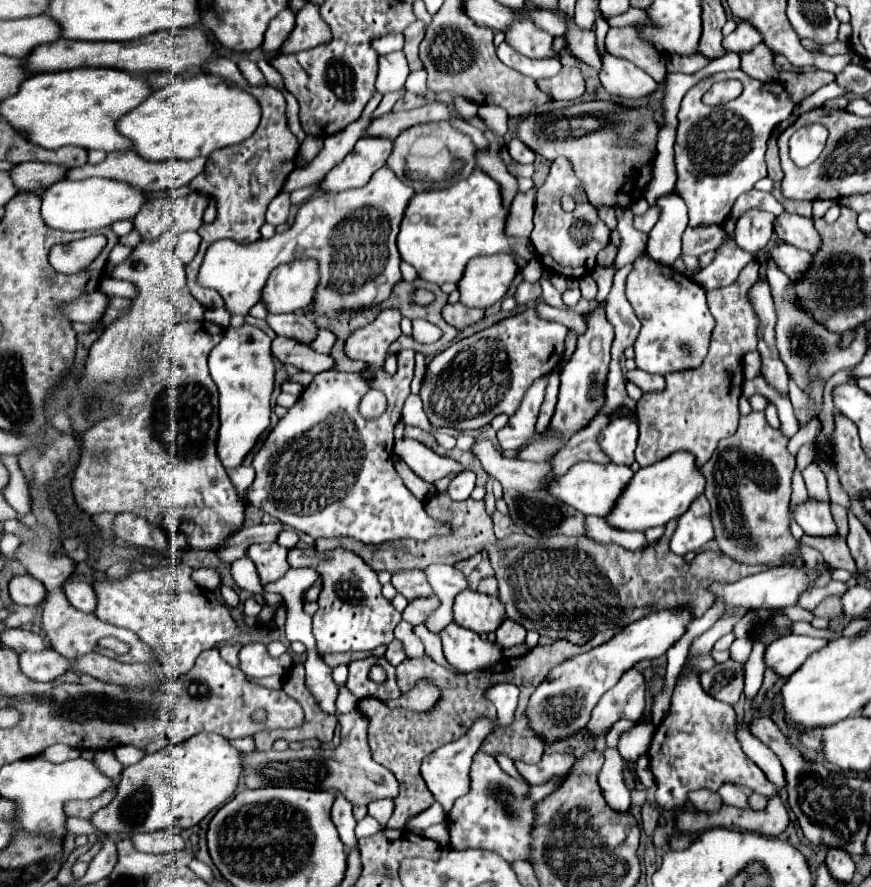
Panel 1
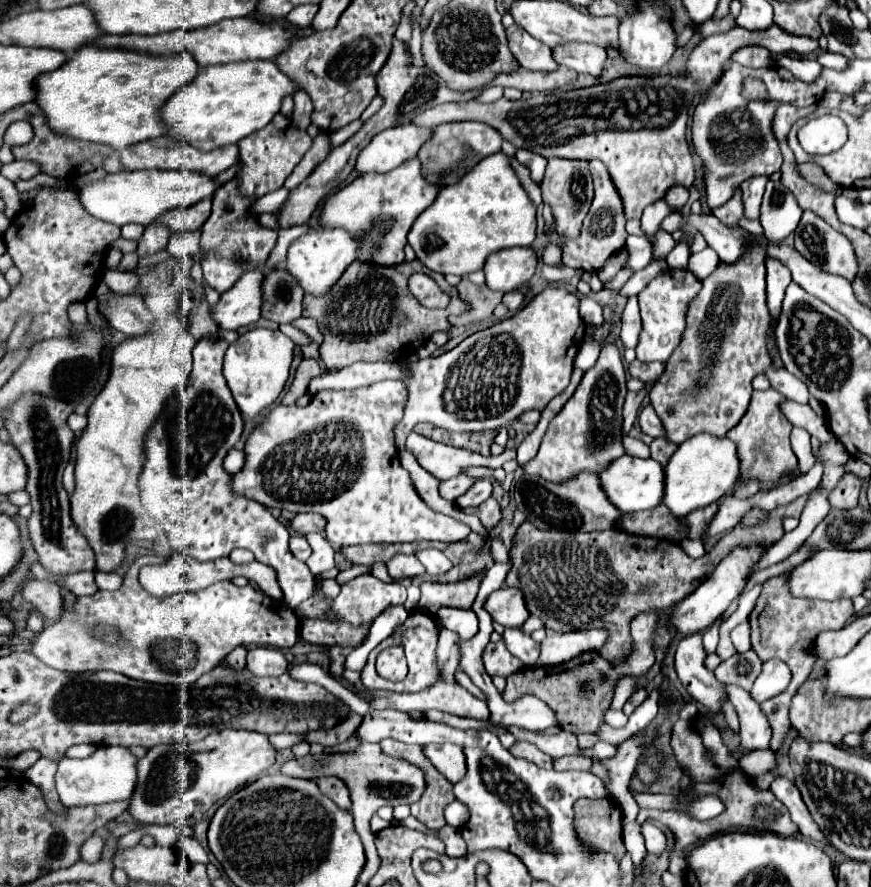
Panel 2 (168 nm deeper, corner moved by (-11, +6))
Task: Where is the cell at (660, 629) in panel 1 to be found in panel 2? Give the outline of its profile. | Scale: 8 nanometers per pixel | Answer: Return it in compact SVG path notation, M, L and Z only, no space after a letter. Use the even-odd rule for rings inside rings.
M751 543L751 545L739 545L735 549L731 549L731 553L715 567L715 571L695 589L695 593L691 593L689 597L685 597L677 609L675 615L671 619L673 627L677 631L681 631L683 635L687 633L697 633L703 631L705 627L709 627L719 615L723 615L727 611L727 607L733 603L733 599L745 589L749 577L751 577L751 569L759 563L759 559L767 553L767 549L761 543Z

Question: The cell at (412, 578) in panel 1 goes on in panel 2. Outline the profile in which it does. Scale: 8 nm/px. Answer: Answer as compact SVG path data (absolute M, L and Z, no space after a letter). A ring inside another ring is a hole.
M395 555L389 563L387 563L389 575L393 579L401 579L401 577L415 577L425 573L425 567L421 565L421 561L417 561L415 555Z

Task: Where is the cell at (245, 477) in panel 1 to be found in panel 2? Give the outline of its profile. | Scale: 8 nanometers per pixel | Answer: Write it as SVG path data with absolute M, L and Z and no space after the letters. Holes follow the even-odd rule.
M231 449L231 451L225 455L223 467L225 467L225 471L227 471L227 473L231 473L231 475L233 475L233 473L241 471L243 463L245 463L245 457L243 457L243 453L241 453L239 449Z

